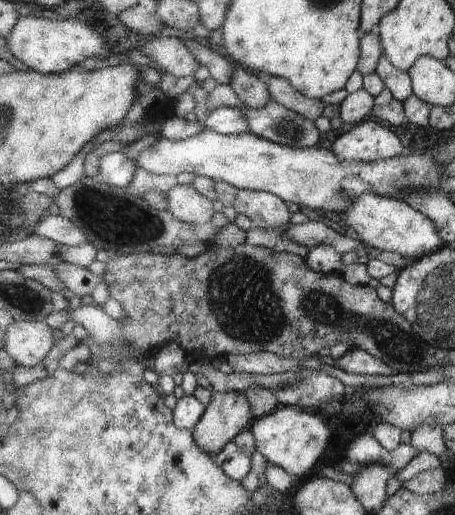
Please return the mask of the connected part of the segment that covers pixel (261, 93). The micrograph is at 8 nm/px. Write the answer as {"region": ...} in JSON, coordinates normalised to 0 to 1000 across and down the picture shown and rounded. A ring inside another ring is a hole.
{"region":[[[514,128],[503,165],[541,208],[567,210],[598,196],[580,150],[530,130]]]}

